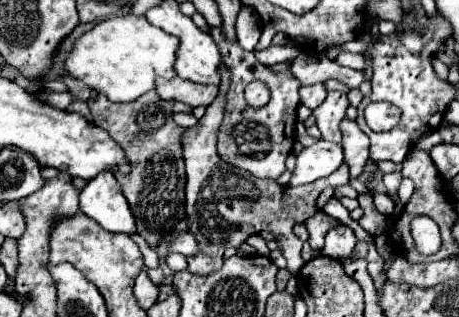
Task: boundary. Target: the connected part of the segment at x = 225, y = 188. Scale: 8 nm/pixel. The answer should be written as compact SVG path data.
M221 65L221 85L219 85L219 97L207 107L207 113L203 115L203 119L195 125L185 129L185 133L181 135L181 145L183 145L183 159L185 159L185 167L187 167L187 185L185 185L185 213L187 213L187 225L189 231L195 235L197 243L199 243L199 253L187 257L187 271L193 275L205 275L205 273L213 273L221 267L221 257L225 253L225 249L229 247L239 247L241 243L247 241L247 237L257 235L261 231L269 231L273 233L275 241L279 243L285 259L287 259L287 271L291 273L286 291L296 296L298 294L297 273L301 271L301 265L305 265L305 261L301 259L301 239L293 233L293 227L297 223L305 223L311 215L317 213L317 197L325 187L339 187L345 185L341 183L341 175L349 175L349 165L343 163L335 173L331 173L325 179L317 179L309 185L301 185L301 187L281 187L277 181L273 179L257 179L253 177L249 171L237 169L233 165L225 165L225 161L221 161L221 157L217 157L217 129L221 127L221 117L223 117L223 109L221 109L221 101L225 101L225 89L229 89L229 71L225 69L225 65Z

